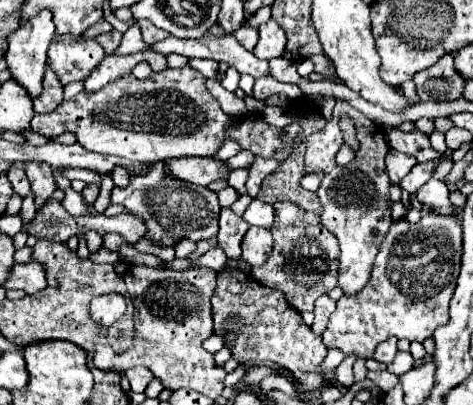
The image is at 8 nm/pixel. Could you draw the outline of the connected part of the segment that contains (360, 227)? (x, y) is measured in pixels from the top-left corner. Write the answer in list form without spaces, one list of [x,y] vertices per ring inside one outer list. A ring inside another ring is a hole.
[[[336,102],[332,120],[326,124],[324,130],[314,132],[306,140],[306,172],[322,170],[326,176],[318,188],[320,198],[320,222],[340,240],[340,270],[338,270],[338,286],[346,296],[354,296],[360,292],[372,276],[374,258],[378,254],[380,244],[384,242],[390,226],[392,226],[392,200],[390,200],[390,178],[386,172],[386,154],[390,146],[386,144],[386,136],[380,126],[352,108],[348,102]],[[340,112],[346,112],[356,126],[356,136],[360,148],[354,160],[348,166],[336,166],[334,156],[340,148],[340,134],[338,134],[338,118]]]

